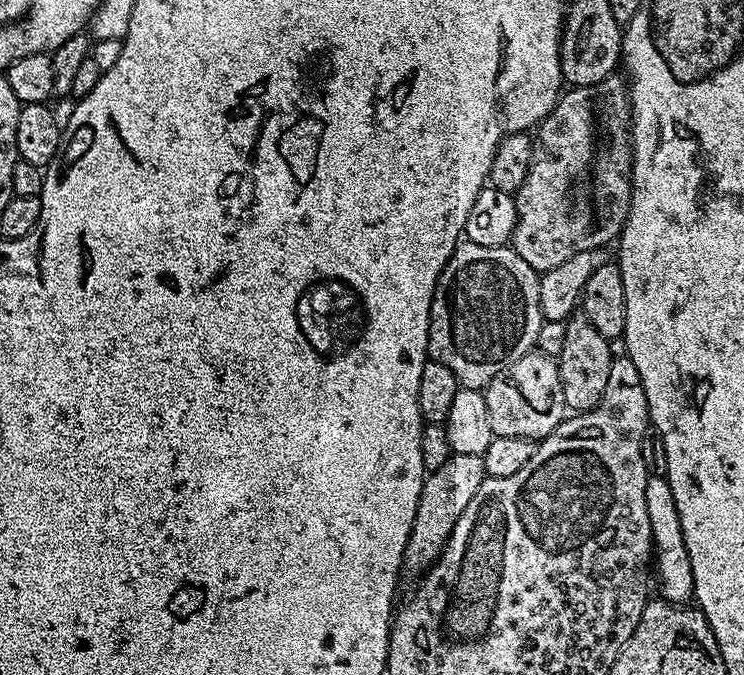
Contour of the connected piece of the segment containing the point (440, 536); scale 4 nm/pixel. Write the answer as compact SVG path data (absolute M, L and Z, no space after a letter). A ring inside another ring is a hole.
M453 454L443 466L438 466L438 470L425 475L422 494L418 498L418 514L414 514L414 526L410 530L410 538L406 542L404 551L403 571L405 573L423 574L435 564L439 556L444 553L444 547L448 545L448 539L452 536L458 518L462 518L462 510L470 506L470 498L474 498L478 486L485 479L484 457L478 454Z

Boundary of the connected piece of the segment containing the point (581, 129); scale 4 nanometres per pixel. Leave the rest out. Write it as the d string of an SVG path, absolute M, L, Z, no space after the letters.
M620 74L607 76L602 82L582 86L581 88L569 87L567 91L557 100L554 110L545 120L540 121L538 131L534 136L532 146L532 165L526 174L526 182L514 194L516 202L516 228L511 238L511 245L519 257L538 274L548 272L555 266L569 261L575 254L585 253L586 250L605 247L619 237L624 228L625 220L629 214L630 198L632 197L632 106L630 103L630 88L625 77Z

